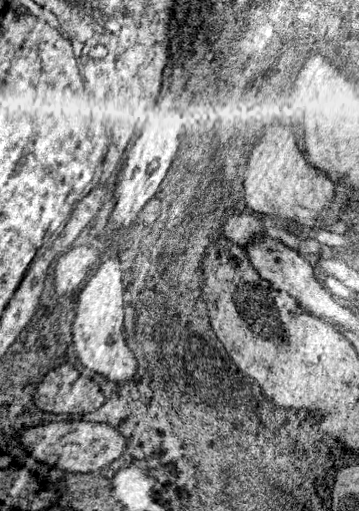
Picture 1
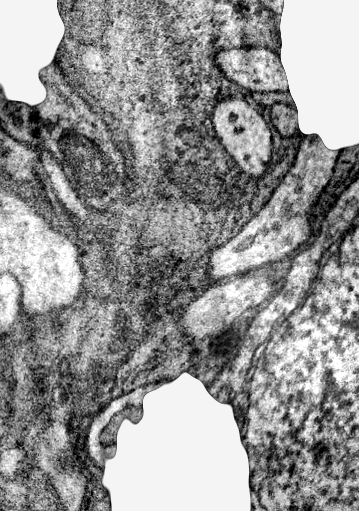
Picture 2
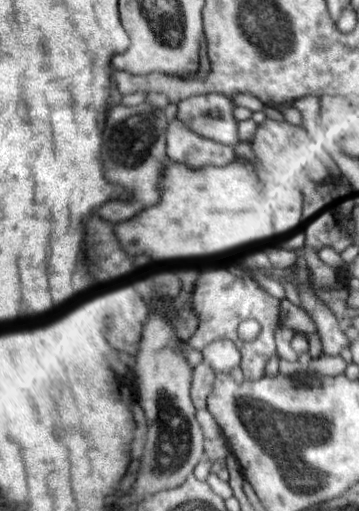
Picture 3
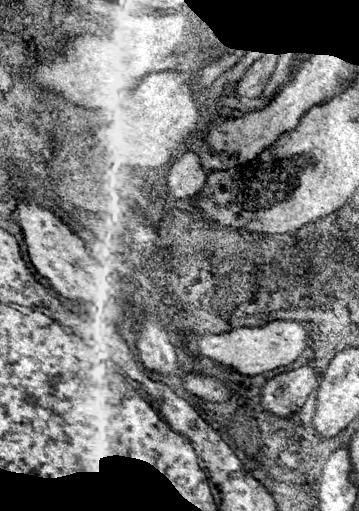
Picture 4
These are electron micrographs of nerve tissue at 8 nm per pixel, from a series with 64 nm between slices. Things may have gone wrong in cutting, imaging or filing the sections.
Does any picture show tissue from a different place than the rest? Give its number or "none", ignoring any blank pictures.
3

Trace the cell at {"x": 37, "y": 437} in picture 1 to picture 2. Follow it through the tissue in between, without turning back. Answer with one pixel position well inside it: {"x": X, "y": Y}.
{"x": 260, "y": 69}

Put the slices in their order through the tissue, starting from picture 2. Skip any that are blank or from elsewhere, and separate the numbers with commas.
2, 4, 1

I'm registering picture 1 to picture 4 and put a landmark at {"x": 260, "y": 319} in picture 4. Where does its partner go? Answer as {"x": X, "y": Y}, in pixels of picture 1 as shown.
{"x": 142, "y": 334}

